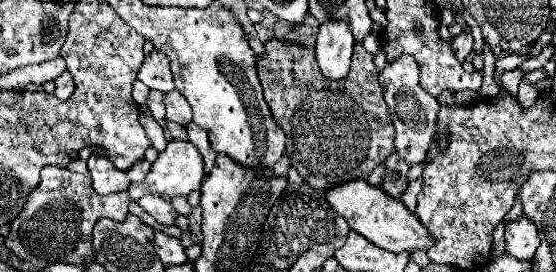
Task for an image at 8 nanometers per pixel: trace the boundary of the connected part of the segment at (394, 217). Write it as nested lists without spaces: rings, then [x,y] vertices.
[[[353,180],[343,182],[341,186],[333,186],[333,190],[325,190],[325,198],[333,210],[347,220],[347,224],[363,234],[369,242],[389,252],[413,252],[413,250],[427,250],[433,246],[433,238],[423,228],[419,218],[411,214],[401,200],[385,194],[379,186],[371,186],[367,180]]]

